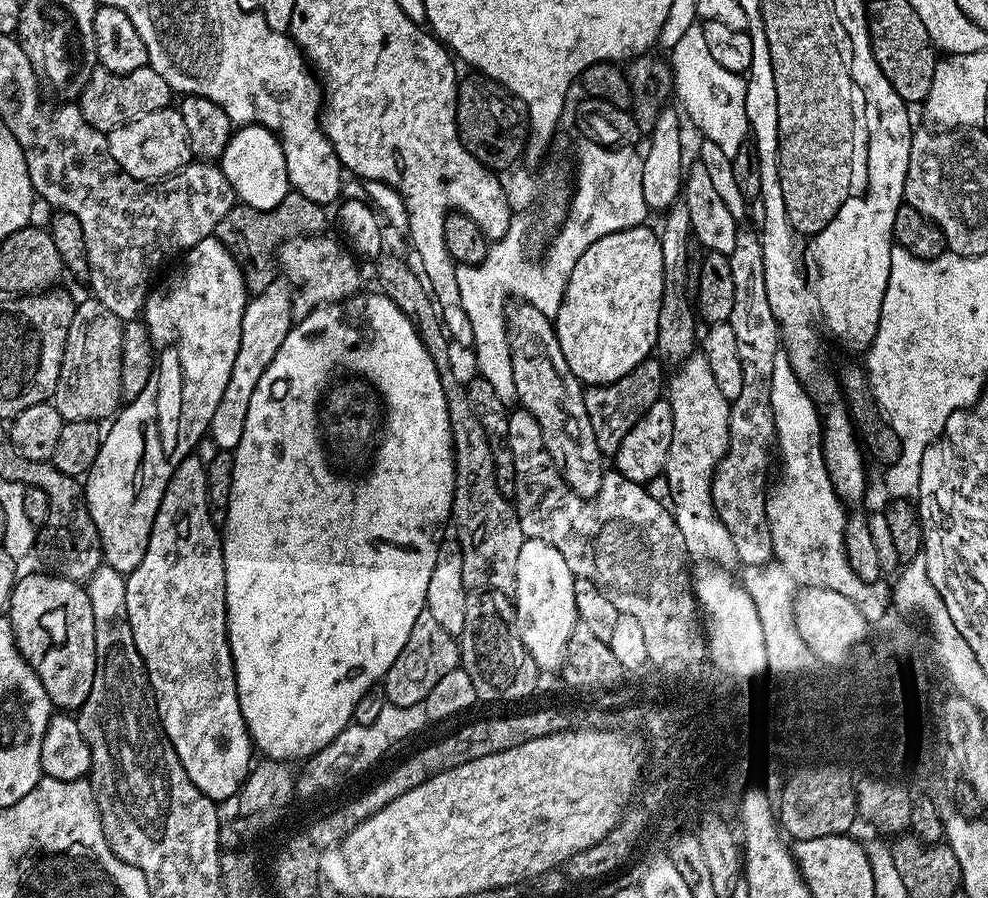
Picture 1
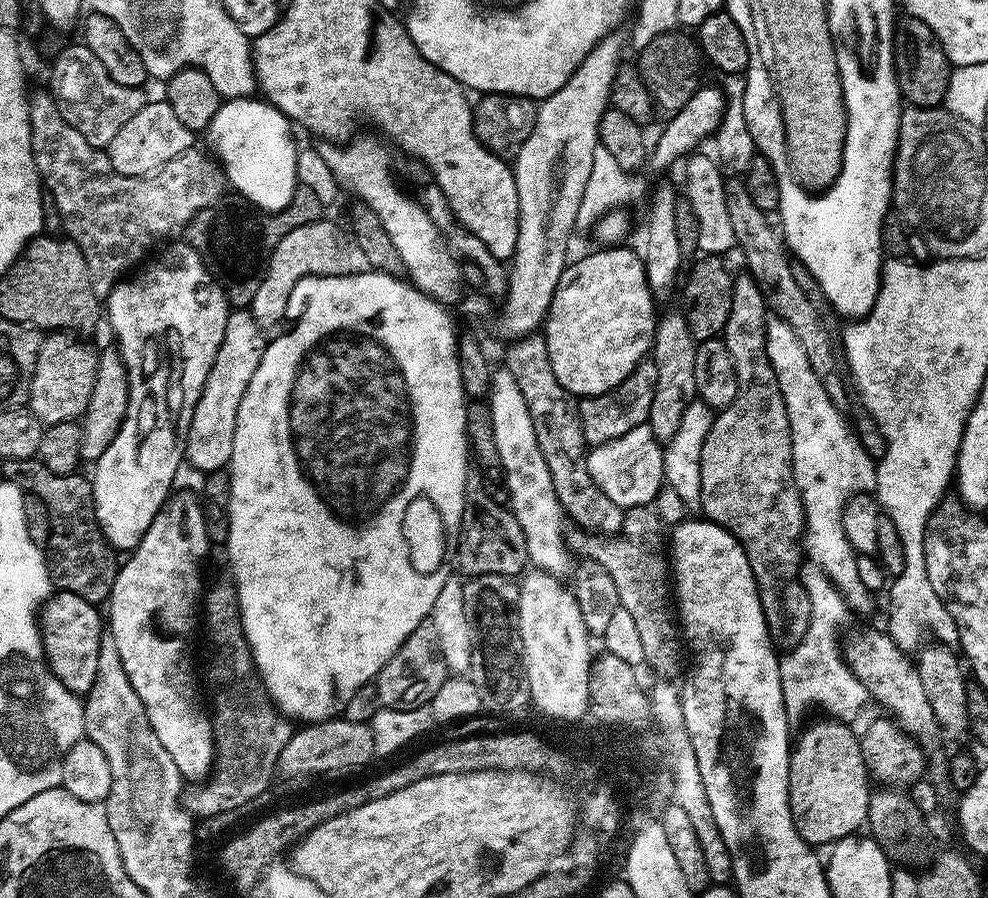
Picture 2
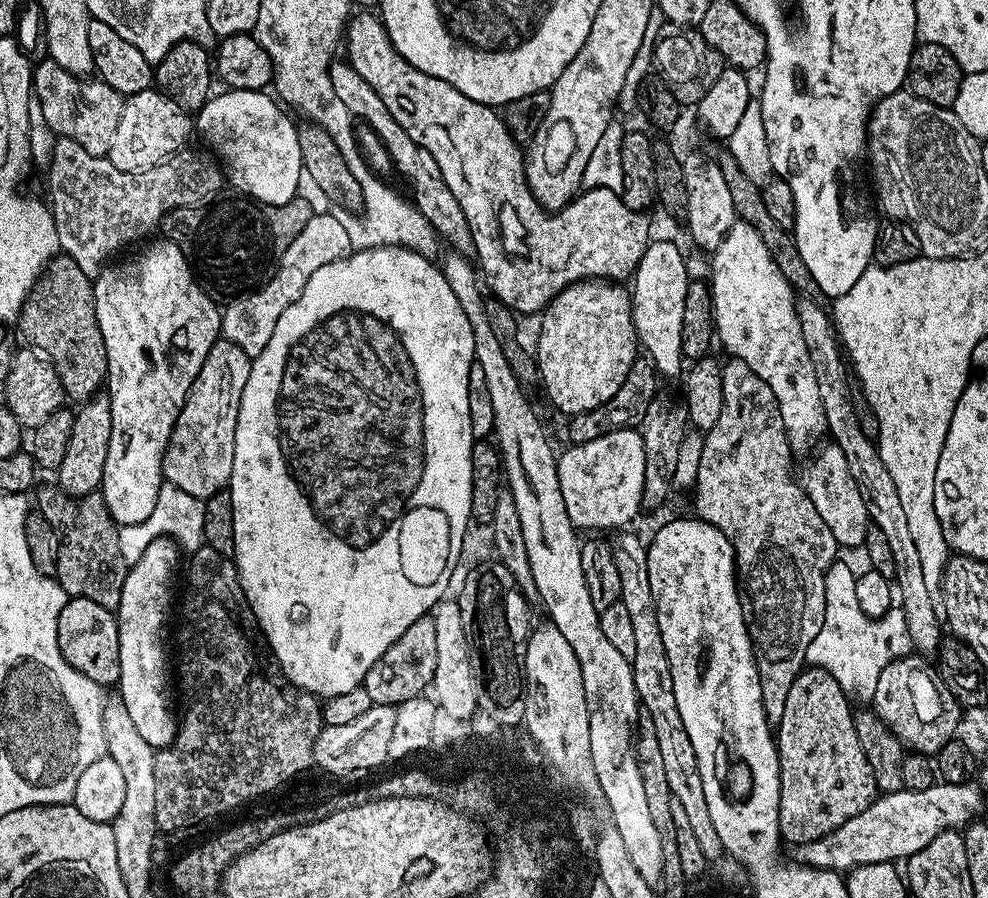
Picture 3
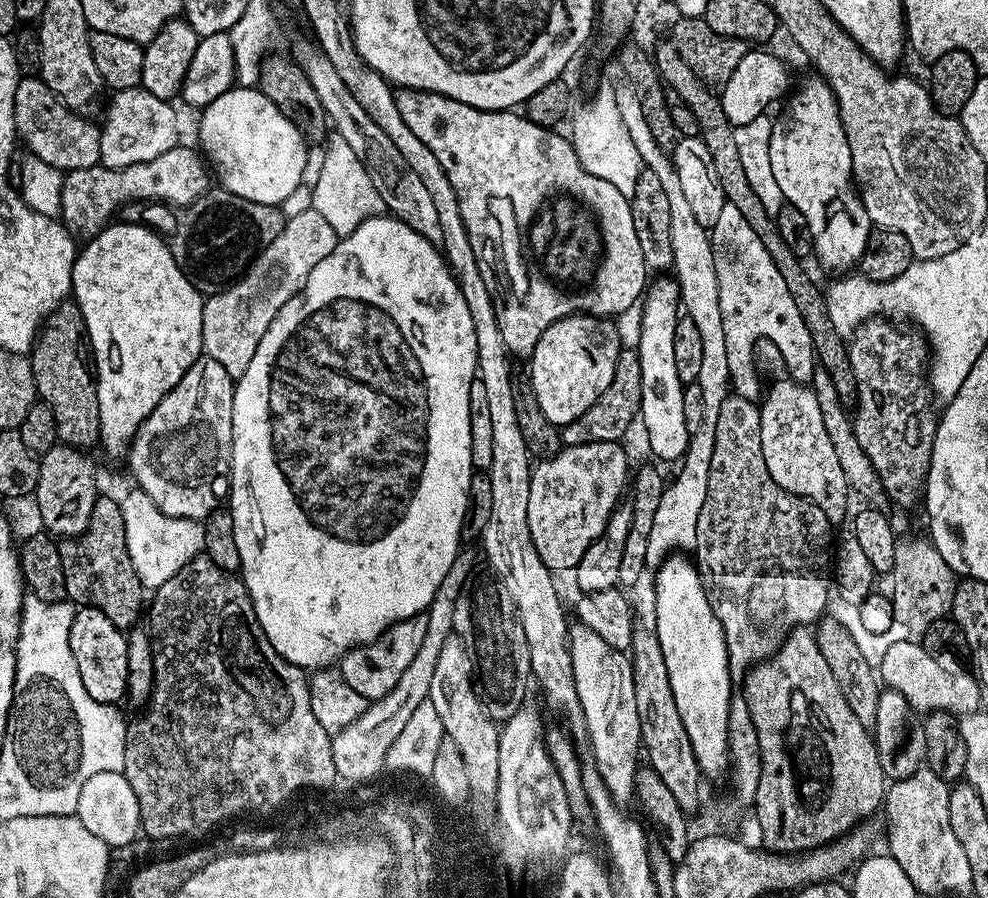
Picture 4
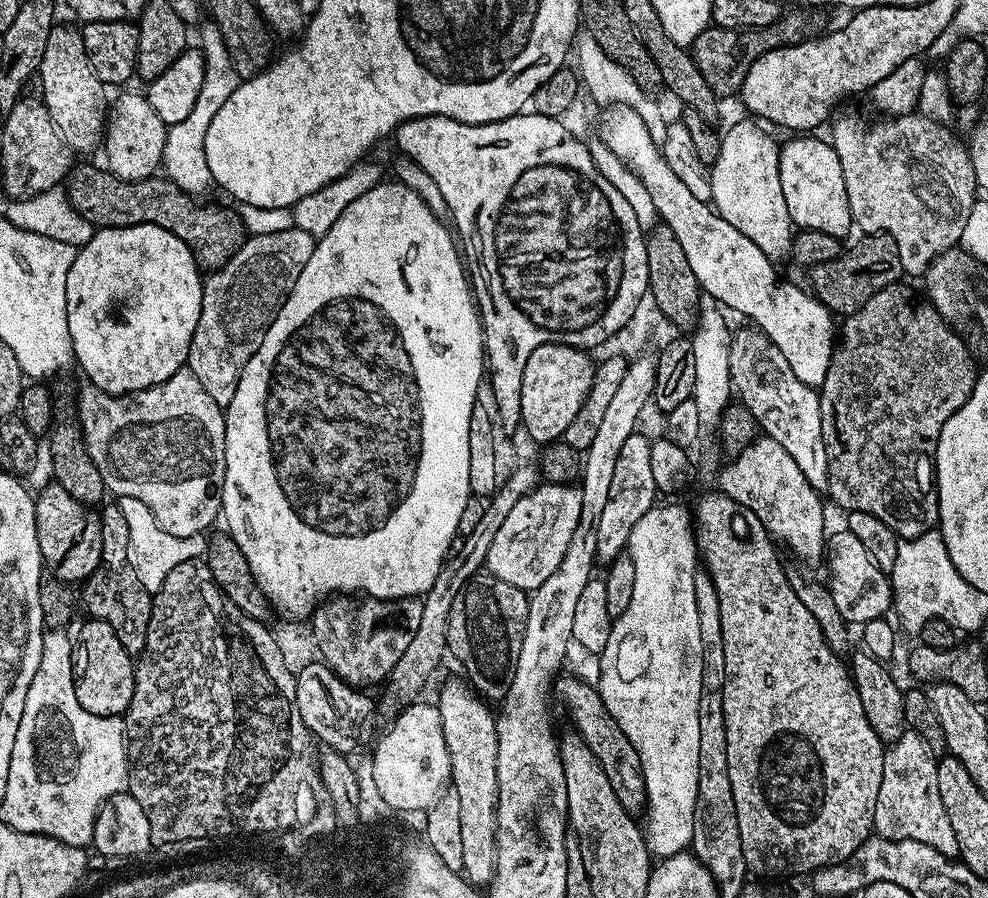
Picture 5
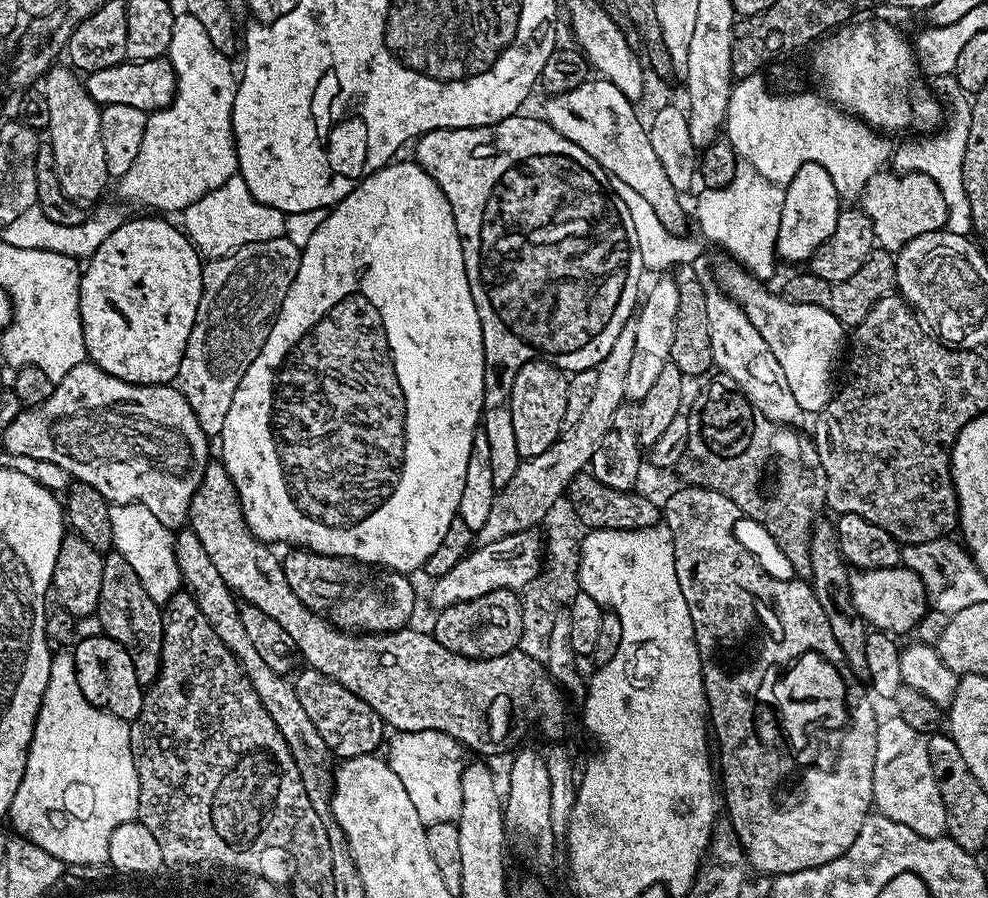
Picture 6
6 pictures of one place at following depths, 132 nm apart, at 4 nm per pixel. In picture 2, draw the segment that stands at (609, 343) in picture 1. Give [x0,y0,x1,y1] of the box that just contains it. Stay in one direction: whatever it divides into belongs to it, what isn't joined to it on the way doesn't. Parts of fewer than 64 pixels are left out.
[542,246,658,398]

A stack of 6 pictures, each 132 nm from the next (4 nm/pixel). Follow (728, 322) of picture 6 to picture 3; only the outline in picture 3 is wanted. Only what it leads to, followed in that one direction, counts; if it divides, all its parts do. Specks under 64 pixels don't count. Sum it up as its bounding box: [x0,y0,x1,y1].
[799,442,870,549]

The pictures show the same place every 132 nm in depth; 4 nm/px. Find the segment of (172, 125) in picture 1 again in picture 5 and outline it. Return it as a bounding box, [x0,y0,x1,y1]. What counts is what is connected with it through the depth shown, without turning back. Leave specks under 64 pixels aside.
[102,92,169,180]

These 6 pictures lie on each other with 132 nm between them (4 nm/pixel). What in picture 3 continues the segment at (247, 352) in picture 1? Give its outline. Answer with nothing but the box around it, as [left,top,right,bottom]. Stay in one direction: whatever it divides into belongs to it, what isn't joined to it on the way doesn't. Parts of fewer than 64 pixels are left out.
[164,338,253,501]

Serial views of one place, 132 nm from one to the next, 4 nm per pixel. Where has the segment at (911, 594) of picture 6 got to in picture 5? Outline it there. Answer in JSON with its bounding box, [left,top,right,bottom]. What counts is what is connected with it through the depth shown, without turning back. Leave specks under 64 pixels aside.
[826,530,893,626]

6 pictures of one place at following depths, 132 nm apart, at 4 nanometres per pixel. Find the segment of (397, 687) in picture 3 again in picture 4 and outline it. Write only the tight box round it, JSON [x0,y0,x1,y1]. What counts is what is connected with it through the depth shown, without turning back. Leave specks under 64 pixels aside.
[338,611,427,702]

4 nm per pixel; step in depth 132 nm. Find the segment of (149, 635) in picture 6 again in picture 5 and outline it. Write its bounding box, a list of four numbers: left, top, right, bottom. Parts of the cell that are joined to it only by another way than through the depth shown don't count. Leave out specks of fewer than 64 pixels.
[82,503,153,658]

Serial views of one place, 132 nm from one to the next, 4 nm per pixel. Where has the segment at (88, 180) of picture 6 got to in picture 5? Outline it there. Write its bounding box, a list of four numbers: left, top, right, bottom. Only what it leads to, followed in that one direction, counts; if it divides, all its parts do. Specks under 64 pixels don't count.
[39,22,110,154]

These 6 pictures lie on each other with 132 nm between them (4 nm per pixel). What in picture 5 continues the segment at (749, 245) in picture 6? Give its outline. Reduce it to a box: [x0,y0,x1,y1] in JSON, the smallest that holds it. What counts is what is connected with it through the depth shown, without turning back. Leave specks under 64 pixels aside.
[710,120,794,262]

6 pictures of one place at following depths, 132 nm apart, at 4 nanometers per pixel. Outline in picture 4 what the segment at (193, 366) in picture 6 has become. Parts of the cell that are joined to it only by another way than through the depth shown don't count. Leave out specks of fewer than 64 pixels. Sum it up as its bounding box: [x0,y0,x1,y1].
[202,208,337,378]

